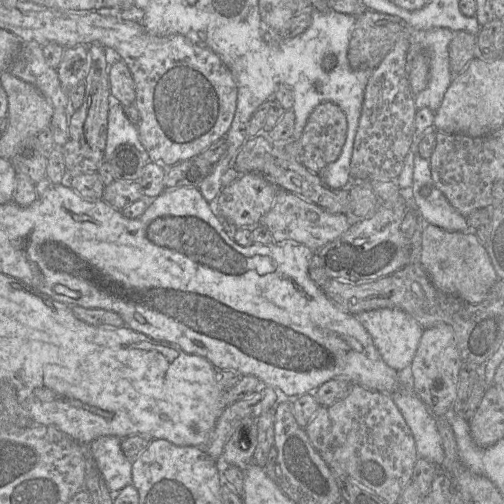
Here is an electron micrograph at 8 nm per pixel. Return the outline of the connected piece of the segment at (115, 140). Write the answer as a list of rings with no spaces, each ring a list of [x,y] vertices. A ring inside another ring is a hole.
[[[121,103],[109,106],[104,160],[109,161],[117,146],[131,144],[137,148],[143,160],[149,162],[151,160],[140,140],[138,129],[128,120],[123,107]]]

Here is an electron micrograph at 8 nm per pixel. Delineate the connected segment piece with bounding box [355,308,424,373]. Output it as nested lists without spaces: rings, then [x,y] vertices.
[[[381,308],[355,315],[370,334],[384,362],[399,373],[407,373],[424,328],[409,314],[397,308]]]

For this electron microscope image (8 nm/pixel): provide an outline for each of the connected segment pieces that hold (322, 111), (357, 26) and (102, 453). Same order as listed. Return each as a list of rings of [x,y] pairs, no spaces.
[[[335,103],[319,104],[310,114],[299,143],[302,147],[314,145],[324,155],[327,164],[337,160],[345,143],[346,115]]]
[[[366,10],[356,17],[347,58],[355,71],[374,70],[408,27],[398,16]]]
[[[101,436],[93,440],[87,448],[111,493],[117,494],[132,482],[132,462],[121,450],[121,438]]]

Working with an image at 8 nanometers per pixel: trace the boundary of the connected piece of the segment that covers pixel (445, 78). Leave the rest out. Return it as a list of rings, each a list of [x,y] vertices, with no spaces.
[[[447,28],[410,31],[410,50],[421,50],[429,59],[429,78],[424,90],[414,96],[417,109],[427,107],[436,112],[450,86],[453,73],[450,69],[448,48],[454,32]]]

